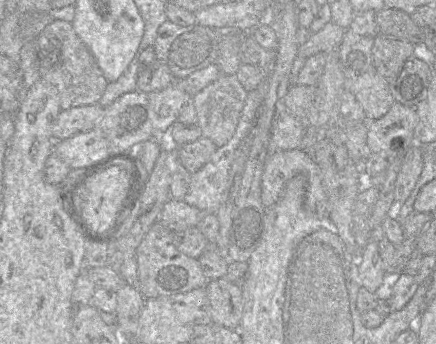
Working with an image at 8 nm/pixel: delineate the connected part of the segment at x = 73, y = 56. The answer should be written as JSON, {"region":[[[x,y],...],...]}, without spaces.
{"region":[[[52,20],[34,40],[38,58],[40,78],[55,86],[60,95],[61,110],[98,103],[108,81],[100,69],[95,57],[74,31],[70,22]]]}

